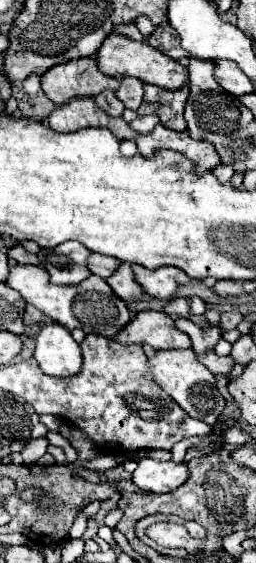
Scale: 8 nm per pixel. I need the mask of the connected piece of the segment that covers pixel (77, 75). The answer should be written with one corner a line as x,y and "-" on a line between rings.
83,57
83,59
71,59
67,63
55,65
41,77
41,87
45,95
57,103
63,105
71,97
83,97
83,95
97,95
105,89
117,91
119,79
103,75
95,59

